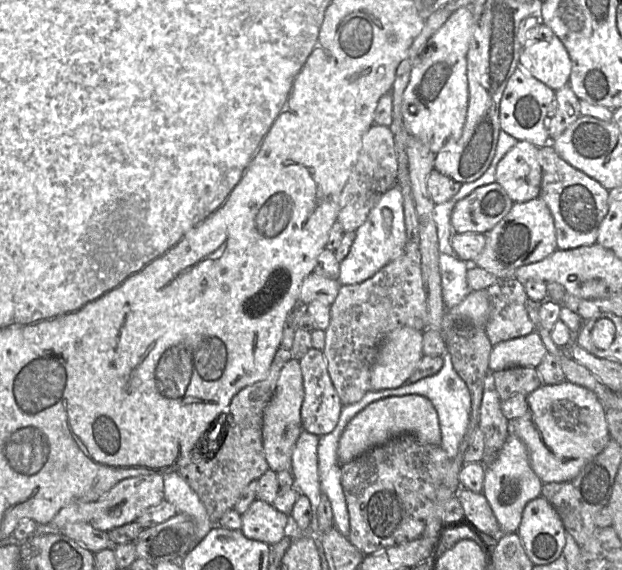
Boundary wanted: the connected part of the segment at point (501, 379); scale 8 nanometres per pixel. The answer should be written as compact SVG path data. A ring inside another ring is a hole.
M510 367L493 372L493 376L501 401L516 393L528 395L543 385L541 376L534 367Z

